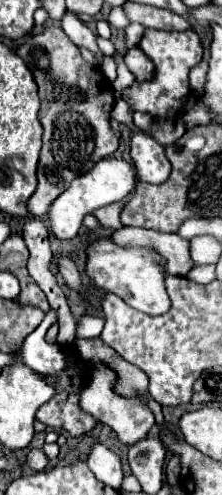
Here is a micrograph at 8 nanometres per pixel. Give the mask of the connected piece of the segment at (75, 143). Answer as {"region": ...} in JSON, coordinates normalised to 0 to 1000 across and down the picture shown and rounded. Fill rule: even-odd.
{"region":[[[212,51],[140,71],[77,111],[140,139],[185,196],[176,244],[194,253],[194,301],[167,341],[176,374],[122,406],[131,434],[203,438],[230,410],[320,374],[356,354],[383,354],[482,313],[536,301],[545,269],[500,261],[500,220],[518,212],[509,176],[482,168],[455,139],[401,131],[275,55]]]}

